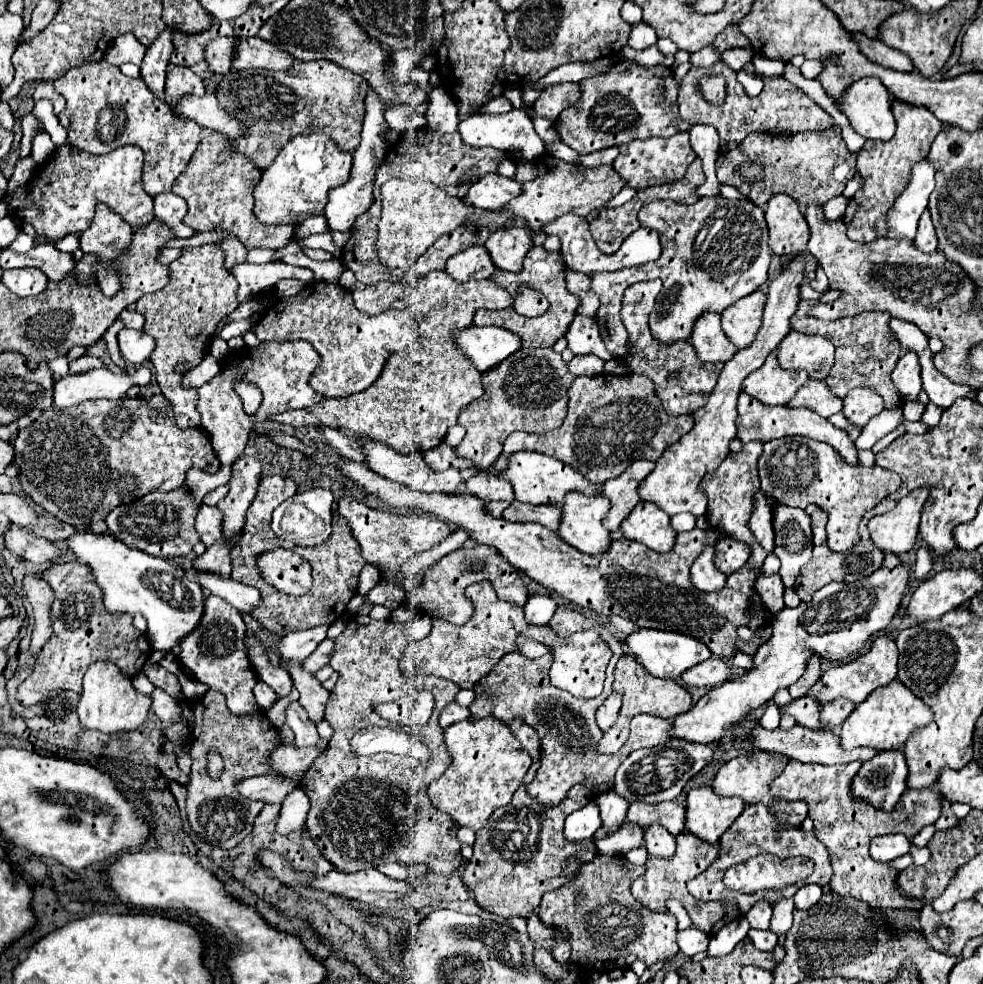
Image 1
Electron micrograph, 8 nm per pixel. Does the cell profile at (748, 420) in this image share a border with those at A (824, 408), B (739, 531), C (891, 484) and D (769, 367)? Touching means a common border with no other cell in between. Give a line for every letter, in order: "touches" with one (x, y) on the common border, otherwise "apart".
A: touches (808, 408)
B: touches (754, 441)
C: touches (817, 440)
D: touches (762, 402)

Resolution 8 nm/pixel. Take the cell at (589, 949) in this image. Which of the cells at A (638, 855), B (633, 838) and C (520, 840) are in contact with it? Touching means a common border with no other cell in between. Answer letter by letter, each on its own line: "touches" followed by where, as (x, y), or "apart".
A: touches (633, 863)
B: touches (610, 855)
C: touches (566, 884)

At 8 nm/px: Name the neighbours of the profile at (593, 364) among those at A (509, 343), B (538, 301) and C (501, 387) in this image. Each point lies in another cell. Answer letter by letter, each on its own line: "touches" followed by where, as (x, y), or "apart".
A: apart
B: apart
C: touches (570, 370)

